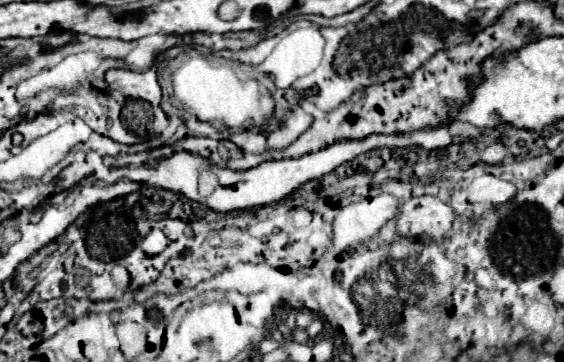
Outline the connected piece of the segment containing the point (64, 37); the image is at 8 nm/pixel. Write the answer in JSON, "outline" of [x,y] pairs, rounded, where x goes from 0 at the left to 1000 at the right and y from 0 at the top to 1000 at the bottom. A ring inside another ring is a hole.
{"outline":[[[89,88],[89,94],[85,94],[85,110],[82,110],[78,122],[89,127],[89,133],[103,133],[103,127],[124,116],[128,105],[131,105],[128,88]]]}

